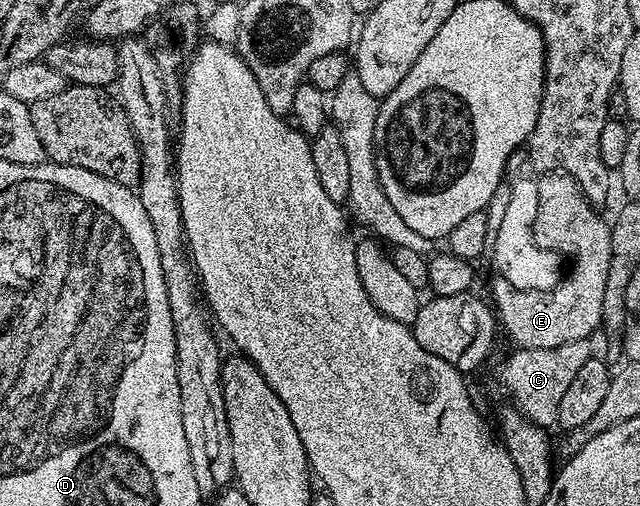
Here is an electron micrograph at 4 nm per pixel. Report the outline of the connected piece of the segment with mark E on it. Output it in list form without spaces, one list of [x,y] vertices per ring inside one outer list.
[[[545,174],[537,181],[539,186],[539,214],[533,227],[537,244],[550,252],[560,252],[571,261],[567,275],[552,292],[520,292],[505,280],[494,279],[492,305],[499,315],[503,332],[514,340],[517,348],[549,348],[562,346],[576,340],[589,340],[593,331],[601,328],[603,314],[603,292],[607,290],[607,270],[611,266],[611,234],[607,220],[600,216],[598,209],[590,204],[583,190],[571,177],[564,174]]]

